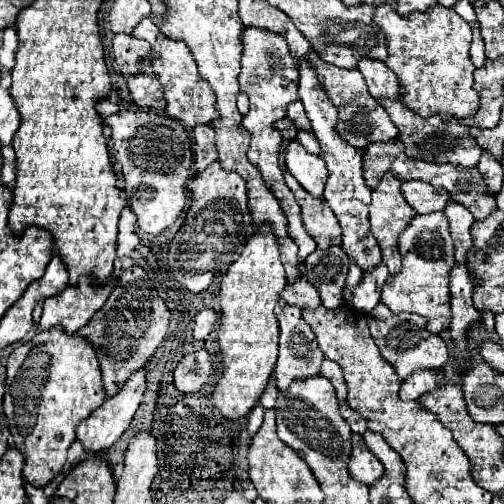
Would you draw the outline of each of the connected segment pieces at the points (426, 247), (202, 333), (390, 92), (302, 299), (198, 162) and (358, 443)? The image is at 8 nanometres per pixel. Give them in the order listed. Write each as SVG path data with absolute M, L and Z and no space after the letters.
M445 213L417 215L403 237L399 237L399 251L403 253L403 271L387 279L383 285L381 301L393 311L411 311L427 317L427 329L441 333L451 323L451 295L449 295L449 273L455 267L453 241Z
M203 309L197 313L195 317L195 329L193 329L193 337L199 339L199 341L205 341L213 329L215 329L215 323L217 323L217 313L213 309Z
M363 59L357 63L357 69L363 73L369 93L375 99L391 99L399 101L399 81L391 69L383 61Z
M297 281L297 285L287 285L281 293L281 297L299 309L317 309L321 305L321 297L317 289L307 281Z
M209 123L193 127L193 151L195 151L195 169L197 169L197 173L203 171L211 161L217 159L215 129Z
M353 433L353 453L349 461L349 473L355 481L365 485L373 485L375 481L379 481L379 477L383 477L383 463L367 449L363 435L359 433Z

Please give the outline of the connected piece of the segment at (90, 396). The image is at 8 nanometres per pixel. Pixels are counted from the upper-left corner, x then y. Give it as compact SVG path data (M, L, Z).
M51 327L45 331L35 331L33 339L19 343L11 351L7 361L7 379L5 379L5 415L13 435L13 445L25 453L23 477L25 481L43 487L49 483L57 471L63 469L67 461L69 445L75 441L77 425L95 411L101 401L107 397L103 389L103 377L95 347L91 341L79 333L67 333L63 327Z

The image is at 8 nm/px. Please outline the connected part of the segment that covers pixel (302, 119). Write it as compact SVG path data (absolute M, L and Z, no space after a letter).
M295 101L289 105L289 111L287 111L287 117L295 123L295 127L299 131L311 131L311 125L309 125L309 119L305 115L305 109L303 109L303 103L301 101Z

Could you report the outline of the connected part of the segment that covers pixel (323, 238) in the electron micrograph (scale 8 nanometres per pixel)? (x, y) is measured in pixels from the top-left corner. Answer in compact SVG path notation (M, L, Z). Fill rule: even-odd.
M283 139L281 143L281 153L279 153L279 165L283 171L283 177L287 181L287 187L293 191L299 207L301 207L301 217L303 217L303 225L307 229L307 233L315 239L317 245L321 245L323 249L329 245L341 245L341 225L335 217L335 213L331 213L331 207L325 207L321 199L311 197L301 185L299 181L289 173L287 165L285 165L285 153L291 141Z

